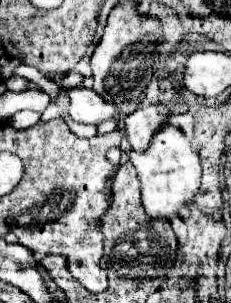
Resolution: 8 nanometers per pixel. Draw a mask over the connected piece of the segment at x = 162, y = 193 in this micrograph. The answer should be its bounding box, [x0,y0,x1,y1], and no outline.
[129,124,201,220]

